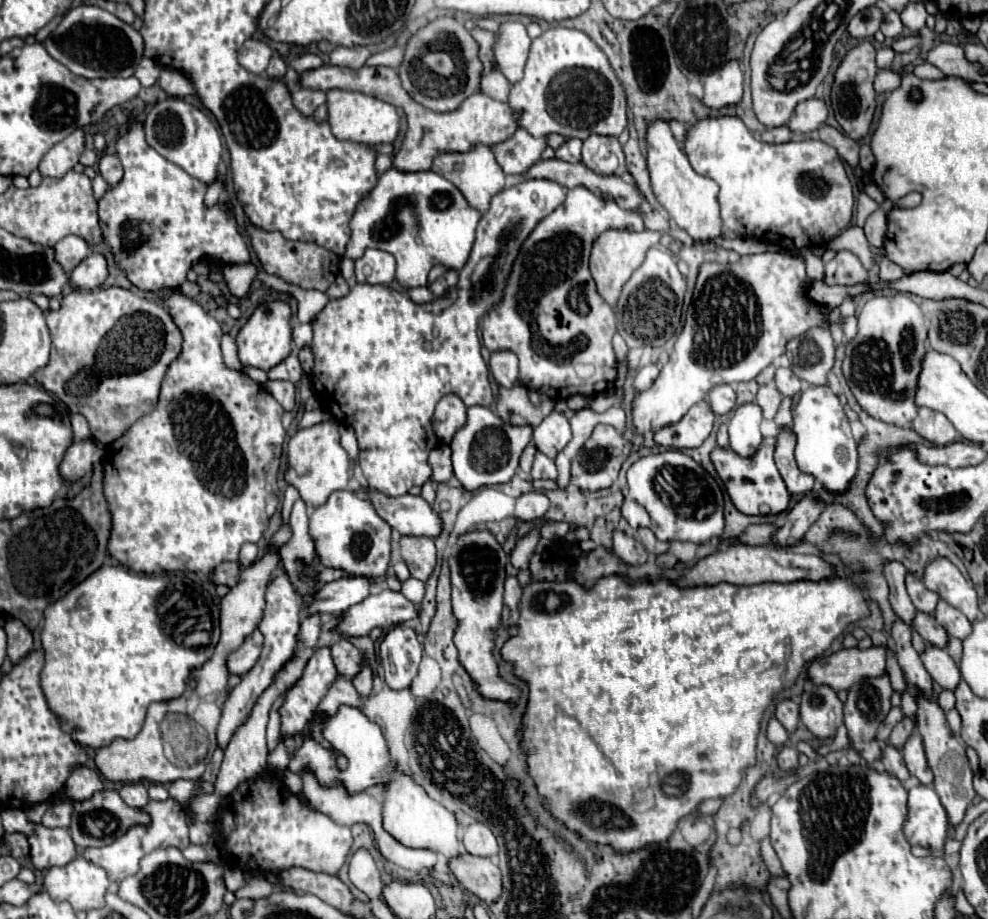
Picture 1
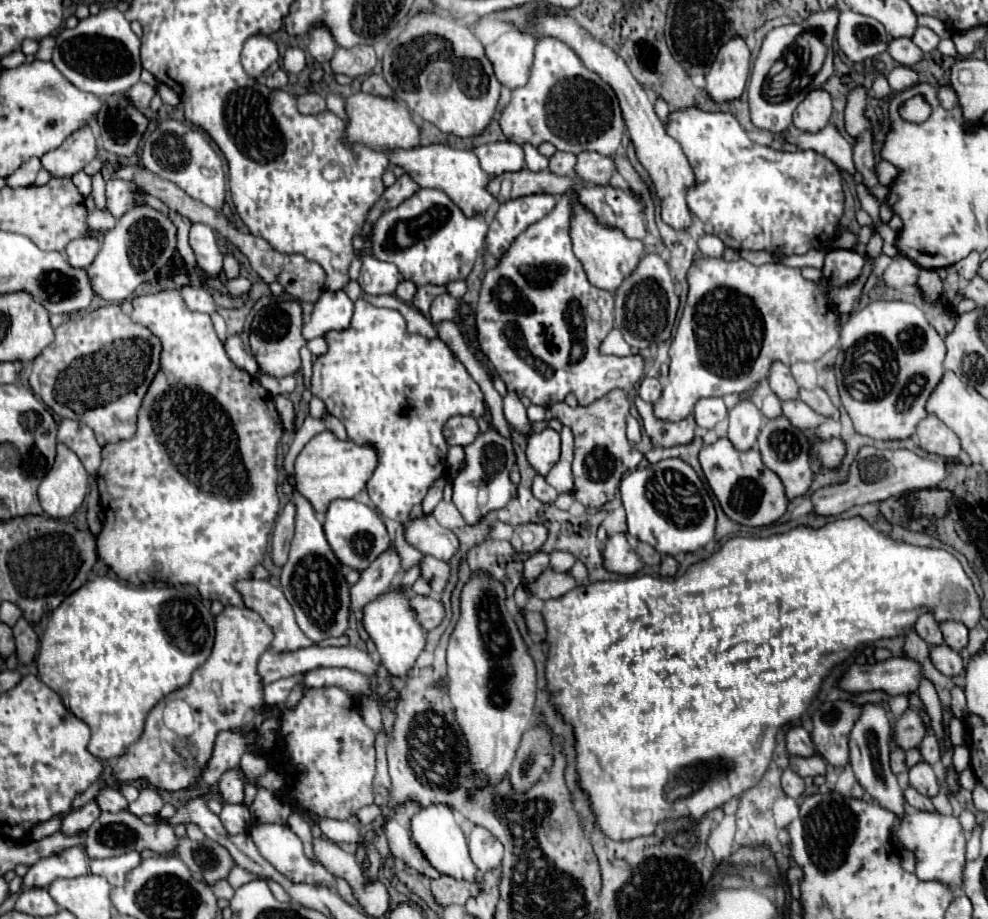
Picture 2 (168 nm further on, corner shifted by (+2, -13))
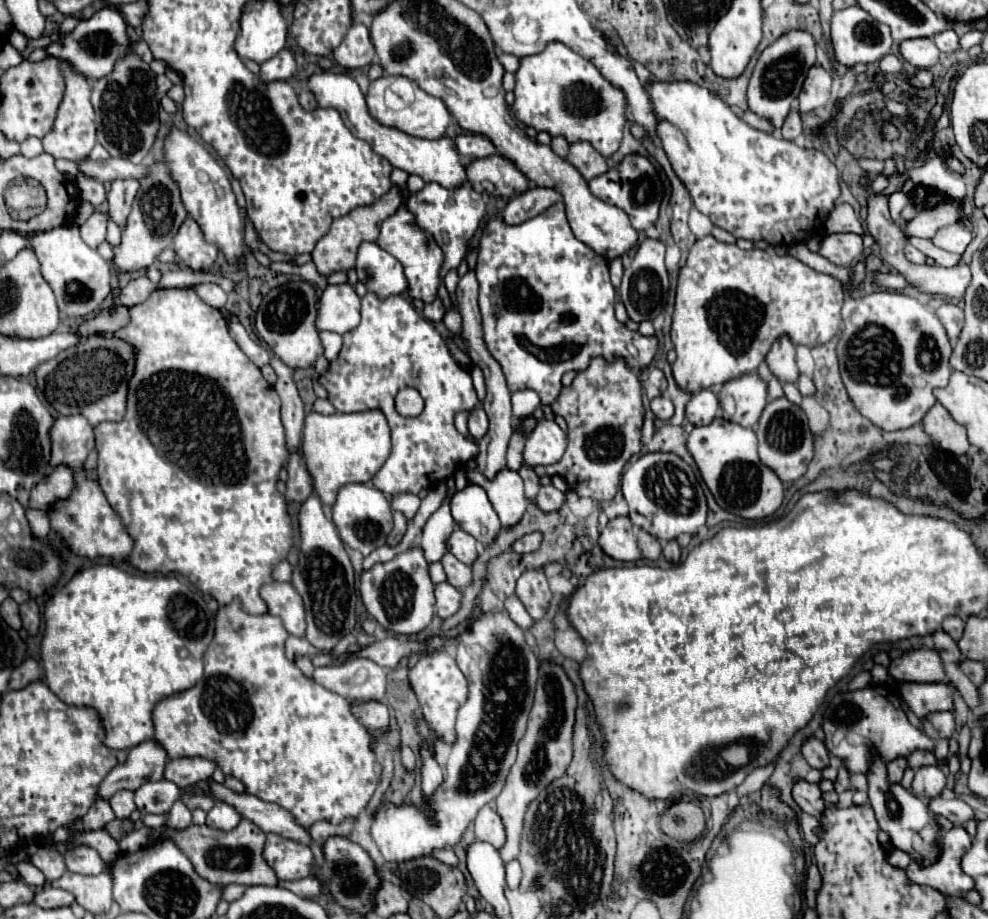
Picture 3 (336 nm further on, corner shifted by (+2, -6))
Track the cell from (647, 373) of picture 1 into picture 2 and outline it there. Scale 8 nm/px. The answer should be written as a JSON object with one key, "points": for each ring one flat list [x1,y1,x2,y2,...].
{"points":[[646,376,646,378,640,382,638,396,640,396,644,402,654,404,654,402,660,398,660,394,662,394,662,384,660,384,658,378,648,378,648,376]]}

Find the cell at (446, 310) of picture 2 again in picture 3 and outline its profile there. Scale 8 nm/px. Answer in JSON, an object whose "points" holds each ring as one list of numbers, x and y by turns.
{"points":[[436,297,432,303,426,303,426,305,424,305,424,317,426,317,428,321,432,321,432,323,442,321,444,313,446,313,446,307,444,307,444,303,442,303,440,297]]}

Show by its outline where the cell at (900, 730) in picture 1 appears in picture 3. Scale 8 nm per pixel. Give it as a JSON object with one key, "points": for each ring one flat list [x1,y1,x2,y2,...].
{"points":[[896,757,888,763,888,779,890,781,900,781,902,779,902,773,904,773,904,767,906,767,906,757]]}

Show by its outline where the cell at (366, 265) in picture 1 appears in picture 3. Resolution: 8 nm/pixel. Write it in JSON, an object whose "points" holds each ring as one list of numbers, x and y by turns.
{"points":[[364,241,360,245,356,273,366,289,374,291,382,299,406,291,406,279,400,261,388,251,380,249,376,243]]}

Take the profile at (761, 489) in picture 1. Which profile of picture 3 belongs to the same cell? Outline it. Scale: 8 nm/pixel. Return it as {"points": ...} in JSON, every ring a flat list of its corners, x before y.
{"points":[[714,419,710,425,694,427,688,435,688,451,692,453,704,483,722,509,744,519,762,519,772,515,782,505,782,481,770,467,760,463,758,439,752,429,740,427,726,419]]}

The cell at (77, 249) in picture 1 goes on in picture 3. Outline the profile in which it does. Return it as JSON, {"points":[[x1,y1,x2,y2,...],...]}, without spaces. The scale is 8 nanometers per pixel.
{"points":[[94,211,92,217,80,227,80,237,84,239,84,243,88,243,88,247,98,249,98,245,106,237,106,215]]}

